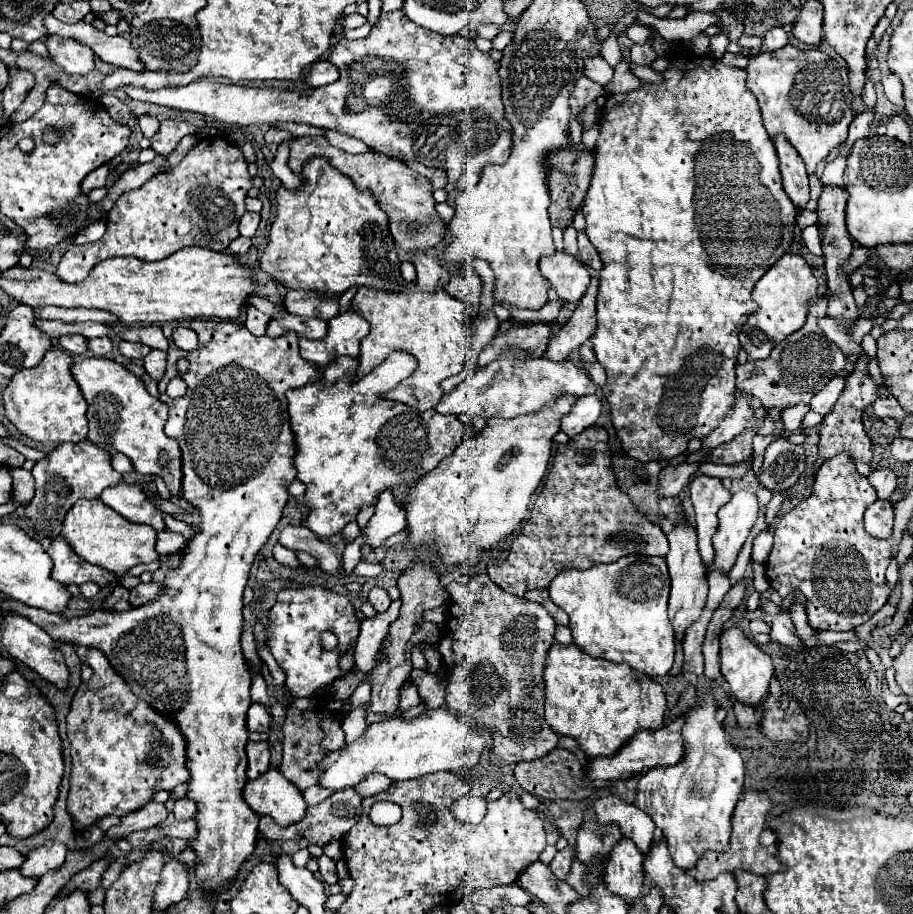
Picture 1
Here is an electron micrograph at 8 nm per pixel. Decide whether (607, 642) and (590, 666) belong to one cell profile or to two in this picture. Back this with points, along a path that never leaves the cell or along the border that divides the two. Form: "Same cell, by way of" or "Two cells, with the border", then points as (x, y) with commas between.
Two cells, with the border (573, 642), (593, 657), (604, 657), (606, 660), (613, 661), (613, 663), (627, 662), (633, 669), (655, 678)

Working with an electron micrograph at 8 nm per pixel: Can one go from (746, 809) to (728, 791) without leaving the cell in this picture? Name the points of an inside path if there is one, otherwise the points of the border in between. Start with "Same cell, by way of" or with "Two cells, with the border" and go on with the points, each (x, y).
Two cells, with the border (694, 869), (697, 861), (703, 856), (705, 851), (723, 852), (726, 846), (729, 846), (732, 833), (732, 814), (744, 790)

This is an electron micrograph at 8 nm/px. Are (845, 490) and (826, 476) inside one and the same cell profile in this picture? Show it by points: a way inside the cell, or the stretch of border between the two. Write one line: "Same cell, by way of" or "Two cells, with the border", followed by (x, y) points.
Same cell, by way of (843, 490)

